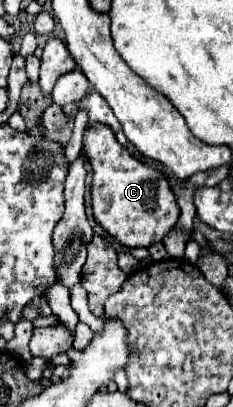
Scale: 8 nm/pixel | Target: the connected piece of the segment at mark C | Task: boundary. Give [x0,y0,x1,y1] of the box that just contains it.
[83,127,179,247]

